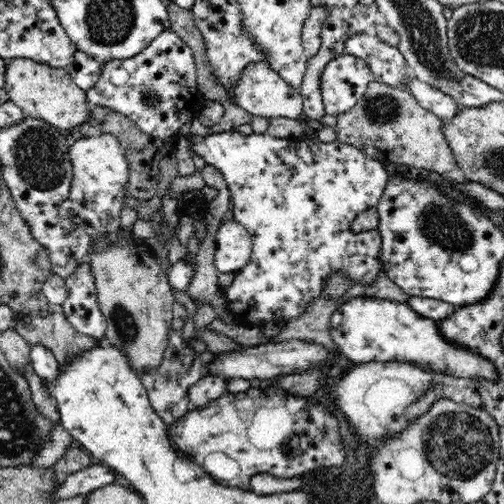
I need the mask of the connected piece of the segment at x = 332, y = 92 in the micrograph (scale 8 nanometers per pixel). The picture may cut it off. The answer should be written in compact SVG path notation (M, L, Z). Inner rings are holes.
M343 54L330 60L324 68L324 72L320 74L320 90L324 103L325 112L338 116L343 112L349 111L360 98L366 94L368 85L374 81L371 68L368 63L361 58L350 54Z

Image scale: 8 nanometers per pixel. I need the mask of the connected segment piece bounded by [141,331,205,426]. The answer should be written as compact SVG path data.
M173 332L169 335L169 344L164 350L164 357L161 366L156 371L143 373L142 384L146 387L150 402L155 413L169 426L182 418L190 408L188 399L188 388L194 383L202 380L205 374L205 367L202 366L200 354L194 351L191 340L185 341L181 332Z

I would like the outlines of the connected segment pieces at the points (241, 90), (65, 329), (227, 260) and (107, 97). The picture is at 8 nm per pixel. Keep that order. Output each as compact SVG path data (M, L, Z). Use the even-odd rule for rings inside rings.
M252 62L242 70L240 80L234 84L234 95L237 104L253 116L269 118L303 118L303 97L298 89L290 86L266 62Z
M64 312L49 313L46 316L19 315L14 330L31 345L42 345L51 350L61 366L70 365L78 356L81 356L82 352L96 348L100 344L99 340L93 337L76 333L74 327L68 323Z
M226 219L215 236L213 263L216 270L236 273L248 264L252 251L251 234L239 222Z
M172 30L161 32L134 58L106 61L98 82L85 94L88 104L110 107L127 116L142 132L159 138L169 147L172 138L180 134L180 128L197 117L206 102L198 92L192 49Z

